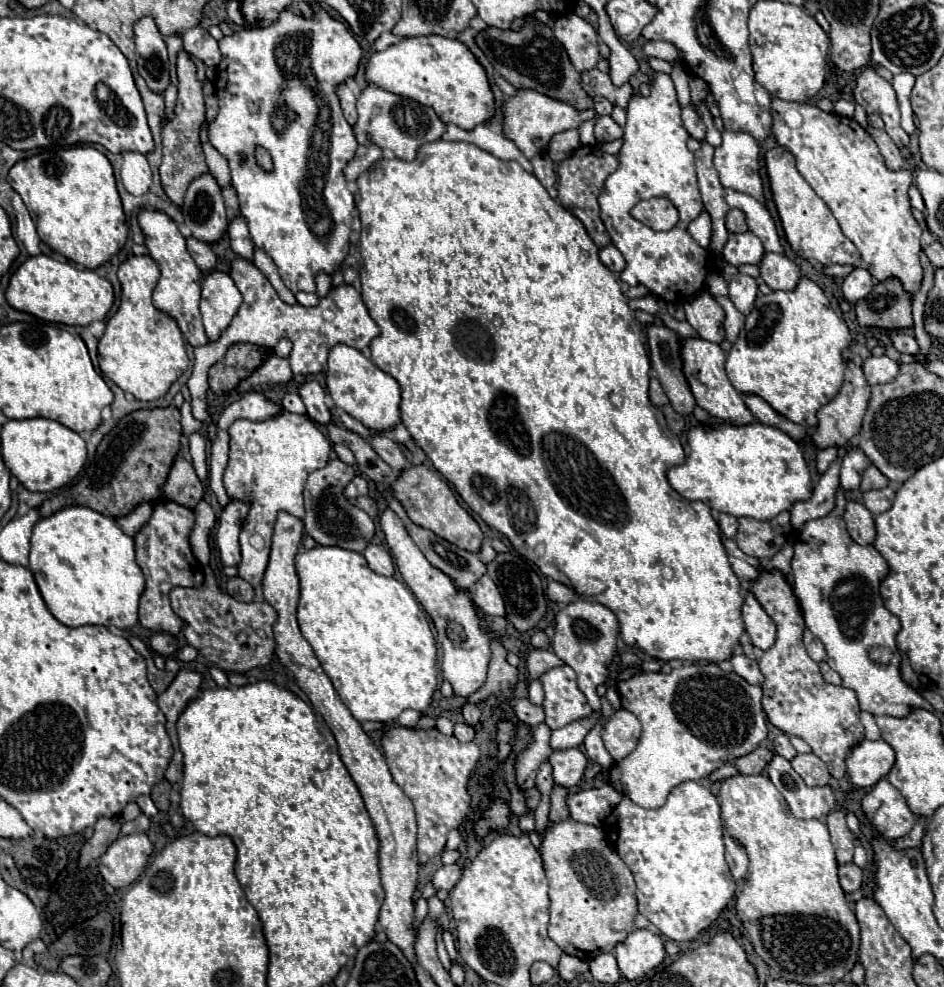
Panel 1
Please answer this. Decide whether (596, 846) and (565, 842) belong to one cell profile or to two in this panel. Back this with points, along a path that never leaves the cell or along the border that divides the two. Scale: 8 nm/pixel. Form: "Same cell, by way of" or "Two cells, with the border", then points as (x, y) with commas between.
Same cell, by way of (580, 844)

